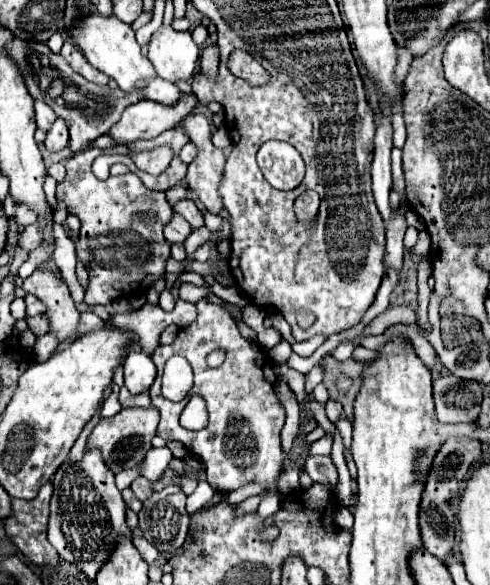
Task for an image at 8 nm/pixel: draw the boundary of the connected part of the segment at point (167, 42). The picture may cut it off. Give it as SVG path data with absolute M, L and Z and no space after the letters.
M161 27L153 33L149 43L149 61L157 69L159 77L167 81L189 81L199 67L201 49L191 39L191 33L179 33L171 27Z

